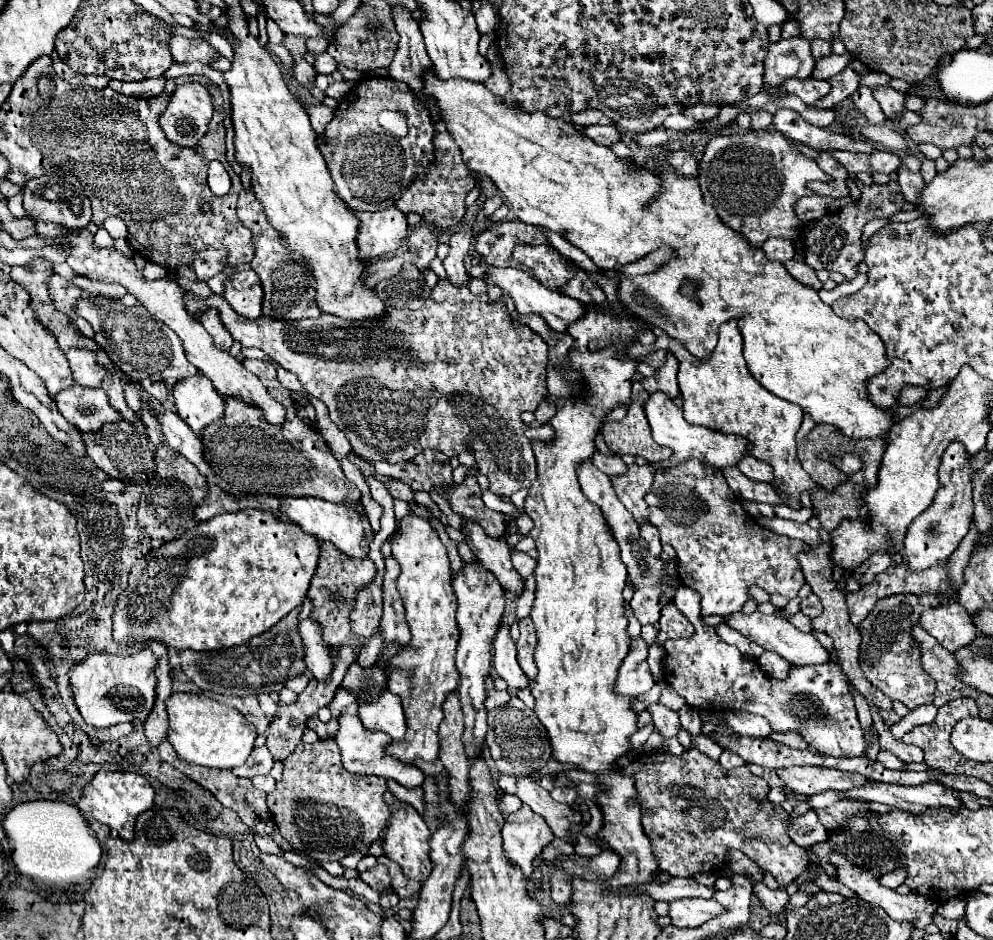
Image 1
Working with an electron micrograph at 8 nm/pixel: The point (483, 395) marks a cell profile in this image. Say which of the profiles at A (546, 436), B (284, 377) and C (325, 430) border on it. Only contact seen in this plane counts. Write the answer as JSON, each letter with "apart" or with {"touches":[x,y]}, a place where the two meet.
{"A":{"touches":[525,434]},"B":{"touches":[293,374]},"C":{"touches":[332,420]}}

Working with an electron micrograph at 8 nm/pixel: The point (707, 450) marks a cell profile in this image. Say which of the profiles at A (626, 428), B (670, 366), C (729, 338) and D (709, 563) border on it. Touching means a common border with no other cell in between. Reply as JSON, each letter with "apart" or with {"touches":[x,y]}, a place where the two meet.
{"A":{"touches":[651,434]},"B":{"touches":[662,392]},"C":{"touches":[715,430]},"D":{"touches":[690,459]}}

